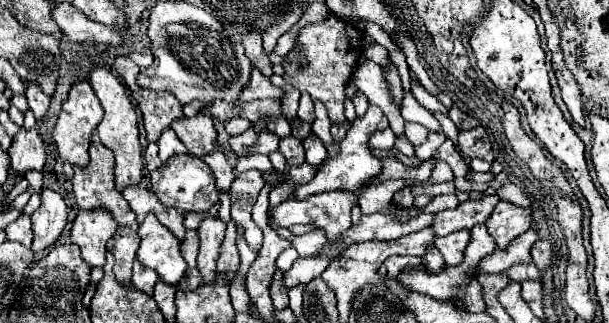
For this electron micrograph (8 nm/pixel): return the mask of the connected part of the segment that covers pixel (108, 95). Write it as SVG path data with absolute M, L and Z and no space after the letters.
M95 65L89 71L89 85L93 87L105 111L103 121L97 125L97 133L101 143L109 147L115 155L115 183L117 183L117 191L121 191L127 185L135 185L141 181L143 157L141 157L141 143L139 143L139 131L137 131L137 113L133 109L133 103L129 101L125 85L115 75L111 75L105 67Z

